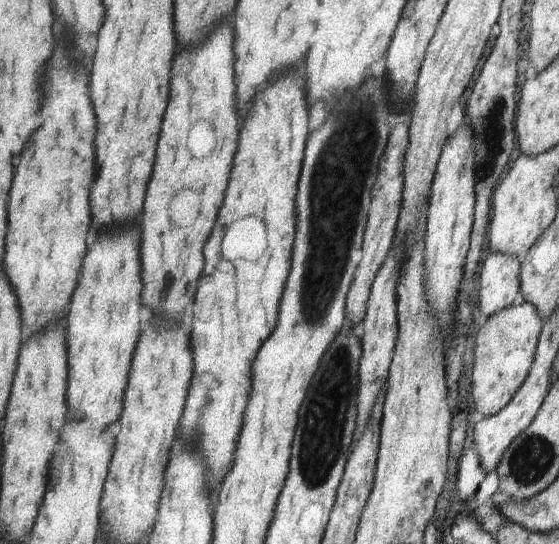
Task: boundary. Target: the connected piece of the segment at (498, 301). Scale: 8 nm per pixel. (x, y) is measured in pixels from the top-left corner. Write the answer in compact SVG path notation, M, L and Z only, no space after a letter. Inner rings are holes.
M489 252L479 271L479 312L491 316L511 306L519 291L520 259L502 252Z

